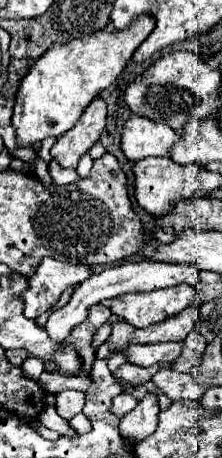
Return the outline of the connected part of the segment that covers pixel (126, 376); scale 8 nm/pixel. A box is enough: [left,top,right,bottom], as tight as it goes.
[113,362,173,386]

